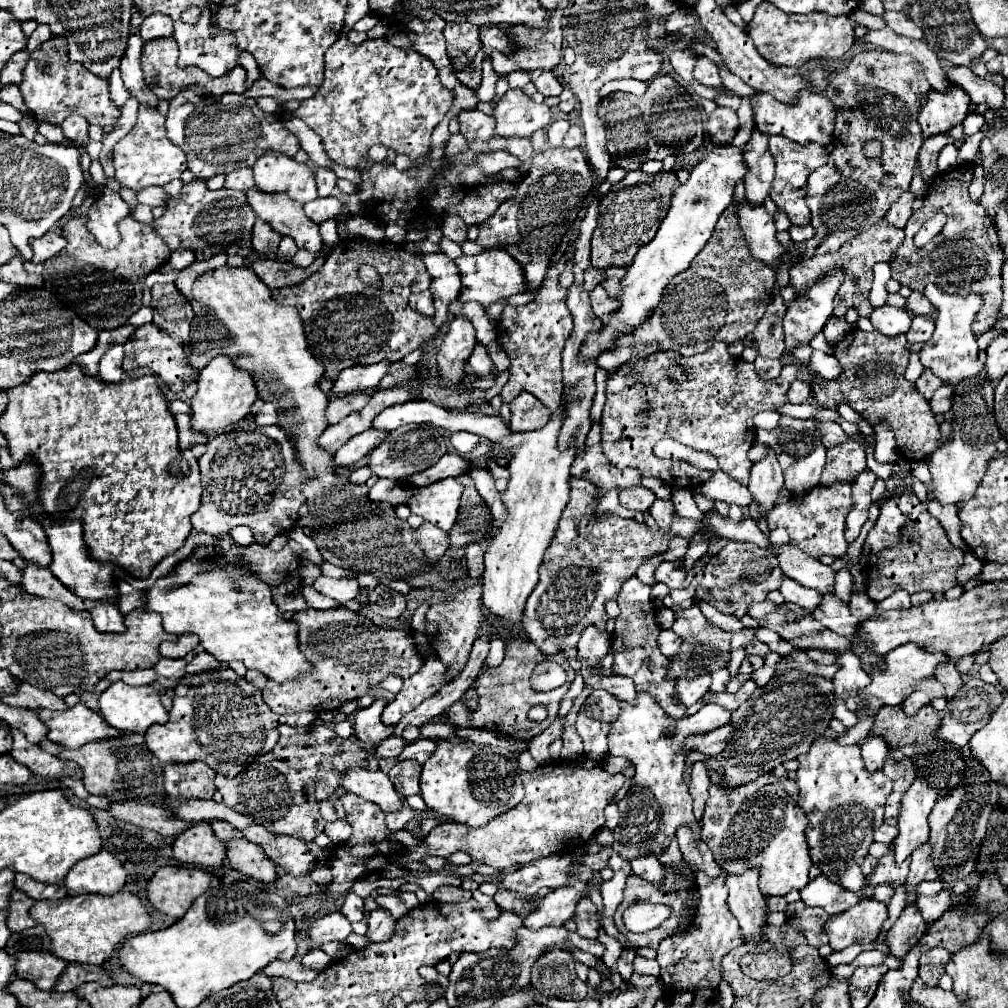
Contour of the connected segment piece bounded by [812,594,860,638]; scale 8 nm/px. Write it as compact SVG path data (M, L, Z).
M824 594L822 604L812 612L812 616L830 628L832 632L844 636L844 638L856 638L856 626L860 626L860 620L856 620L848 606L836 598L836 594Z

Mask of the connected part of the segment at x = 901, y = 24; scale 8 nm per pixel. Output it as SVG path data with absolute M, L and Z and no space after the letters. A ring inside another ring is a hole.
M884 12L884 20L888 22L888 28L892 28L896 34L910 36L910 38L918 38L918 40L924 38L924 34L916 26L916 22L908 20L904 16L904 12Z

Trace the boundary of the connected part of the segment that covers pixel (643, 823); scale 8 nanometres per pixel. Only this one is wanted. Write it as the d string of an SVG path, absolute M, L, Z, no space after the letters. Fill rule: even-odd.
M640 692L636 696L634 706L628 702L620 702L620 708L622 712L618 720L612 722L612 728L608 734L608 752L612 756L624 756L632 760L636 774L634 774L634 780L630 782L626 796L618 802L620 824L614 828L612 848L618 856L630 862L632 858L638 858L638 856L648 856L648 854L658 856L664 850L668 850L680 826L692 828L694 838L700 838L700 820L694 818L692 796L682 778L684 762L688 754L680 752L680 748L686 736L704 734L728 724L730 712L716 704L704 704L694 716L674 720L674 718L668 718L664 710L646 692ZM668 726L676 728L674 736L662 736L662 730Z

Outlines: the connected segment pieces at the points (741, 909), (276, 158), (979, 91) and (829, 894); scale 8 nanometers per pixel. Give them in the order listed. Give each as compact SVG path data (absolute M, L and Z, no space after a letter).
M758 868L746 870L740 876L728 876L726 886L728 886L728 908L740 922L744 942L760 944L768 910L764 910L764 896L758 888Z
M268 152L254 164L254 186L260 192L282 192L296 202L318 198L314 174L306 164L298 164L286 154Z
M950 66L946 76L954 86L960 86L970 96L972 104L986 104L992 110L1002 110L1004 90L998 84L976 76L968 66Z
M822 874L816 880L812 880L806 888L802 888L800 896L806 906L820 906L828 914L840 914L852 908L856 902L860 902L858 894L844 890L840 884L830 882Z

